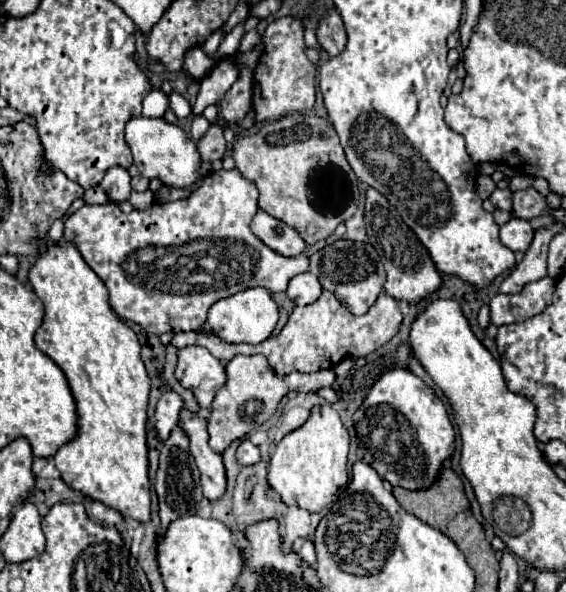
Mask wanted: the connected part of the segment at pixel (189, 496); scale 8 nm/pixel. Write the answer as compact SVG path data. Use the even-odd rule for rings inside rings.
M176 427L170 433L170 439L162 445L160 451L160 467L156 473L156 495L158 495L158 503L160 503L160 519L162 519L162 529L160 533L166 531L166 527L170 525L170 521L182 517L182 515L194 515L200 507L202 501L202 487L200 487L200 471L194 463L194 457L188 449L188 437L186 433Z

